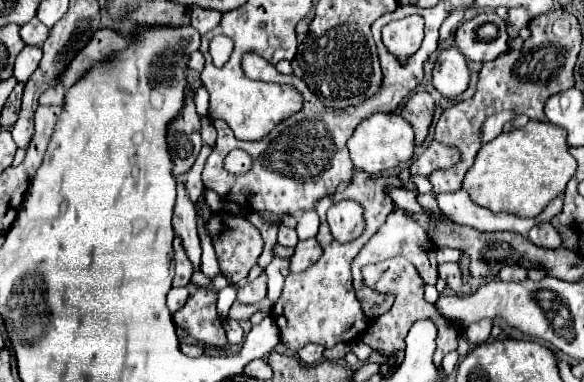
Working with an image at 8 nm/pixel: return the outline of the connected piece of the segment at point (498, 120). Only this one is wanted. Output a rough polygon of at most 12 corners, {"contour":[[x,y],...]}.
{"contour":[[499,112],[481,126],[481,146],[501,134],[513,112]]}

